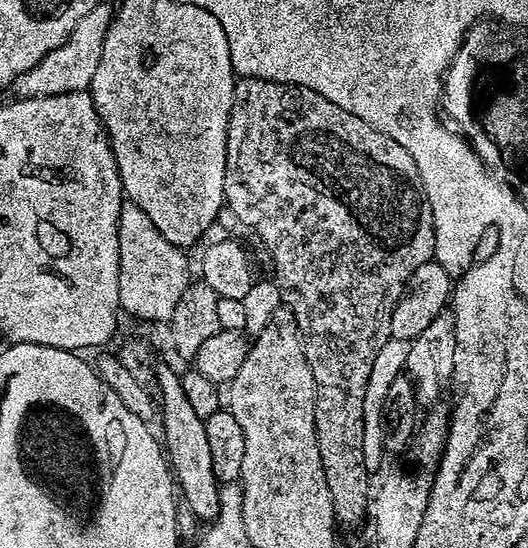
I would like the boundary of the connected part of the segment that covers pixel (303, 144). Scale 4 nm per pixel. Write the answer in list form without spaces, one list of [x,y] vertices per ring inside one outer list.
[[[239,77],[235,82],[235,90],[233,91],[233,107],[229,115],[229,123],[227,124],[227,146],[225,147],[225,187],[223,188],[223,199],[226,208],[233,211],[233,215],[237,215],[243,220],[244,226],[259,236],[259,241],[265,248],[271,252],[271,261],[275,264],[275,281],[279,284],[279,297],[282,304],[293,315],[293,319],[299,328],[299,338],[303,344],[305,351],[305,359],[309,363],[309,371],[313,371],[313,379],[315,380],[315,430],[317,431],[317,447],[321,451],[321,468],[325,470],[325,483],[329,483],[329,495],[333,497],[333,515],[335,516],[335,524],[340,530],[355,529],[363,520],[368,520],[369,517],[369,489],[367,493],[367,477],[369,470],[365,467],[365,435],[362,433],[362,404],[363,385],[367,381],[368,369],[372,366],[372,358],[376,356],[376,350],[379,350],[380,342],[384,340],[384,334],[391,331],[391,316],[395,310],[395,304],[401,300],[405,292],[405,286],[410,282],[413,271],[417,271],[417,267],[421,267],[427,261],[432,260],[435,256],[435,228],[433,227],[433,211],[429,207],[429,199],[425,195],[425,187],[421,183],[421,175],[417,175],[417,163],[413,163],[413,158],[409,156],[409,151],[405,151],[405,147],[401,147],[401,143],[397,143],[393,139],[389,139],[389,135],[381,135],[381,131],[377,131],[373,127],[369,127],[369,123],[365,123],[365,119],[357,119],[357,115],[352,115],[349,111],[344,111],[342,107],[337,107],[337,103],[329,103],[329,99],[325,99],[325,95],[317,95],[317,91],[309,91],[309,87],[304,85],[286,85],[280,81],[270,81],[269,79],[261,79],[260,77]]]

